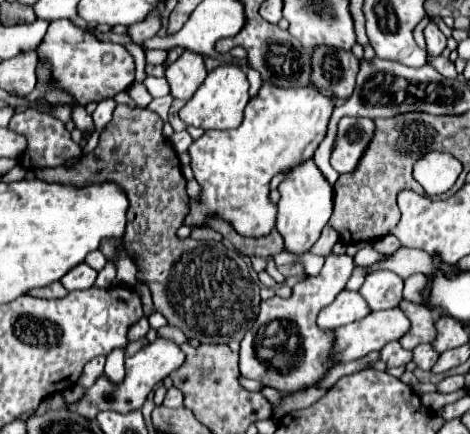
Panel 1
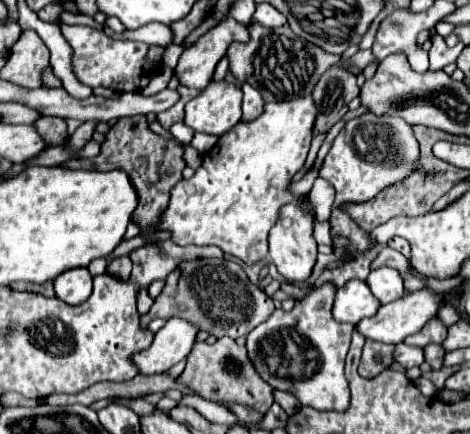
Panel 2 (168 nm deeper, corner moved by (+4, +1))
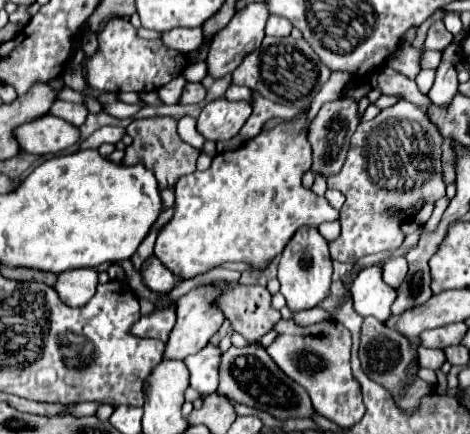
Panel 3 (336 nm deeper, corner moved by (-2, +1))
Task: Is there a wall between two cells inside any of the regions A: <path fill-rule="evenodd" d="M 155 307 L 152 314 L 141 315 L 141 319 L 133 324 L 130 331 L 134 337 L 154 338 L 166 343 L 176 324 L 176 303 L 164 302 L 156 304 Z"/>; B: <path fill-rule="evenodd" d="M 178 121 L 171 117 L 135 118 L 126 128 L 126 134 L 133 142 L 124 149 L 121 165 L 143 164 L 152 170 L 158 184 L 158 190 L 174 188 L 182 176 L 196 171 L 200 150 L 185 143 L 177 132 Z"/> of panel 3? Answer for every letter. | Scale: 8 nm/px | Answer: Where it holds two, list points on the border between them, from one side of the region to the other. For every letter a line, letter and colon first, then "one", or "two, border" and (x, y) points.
A: one
B: one

